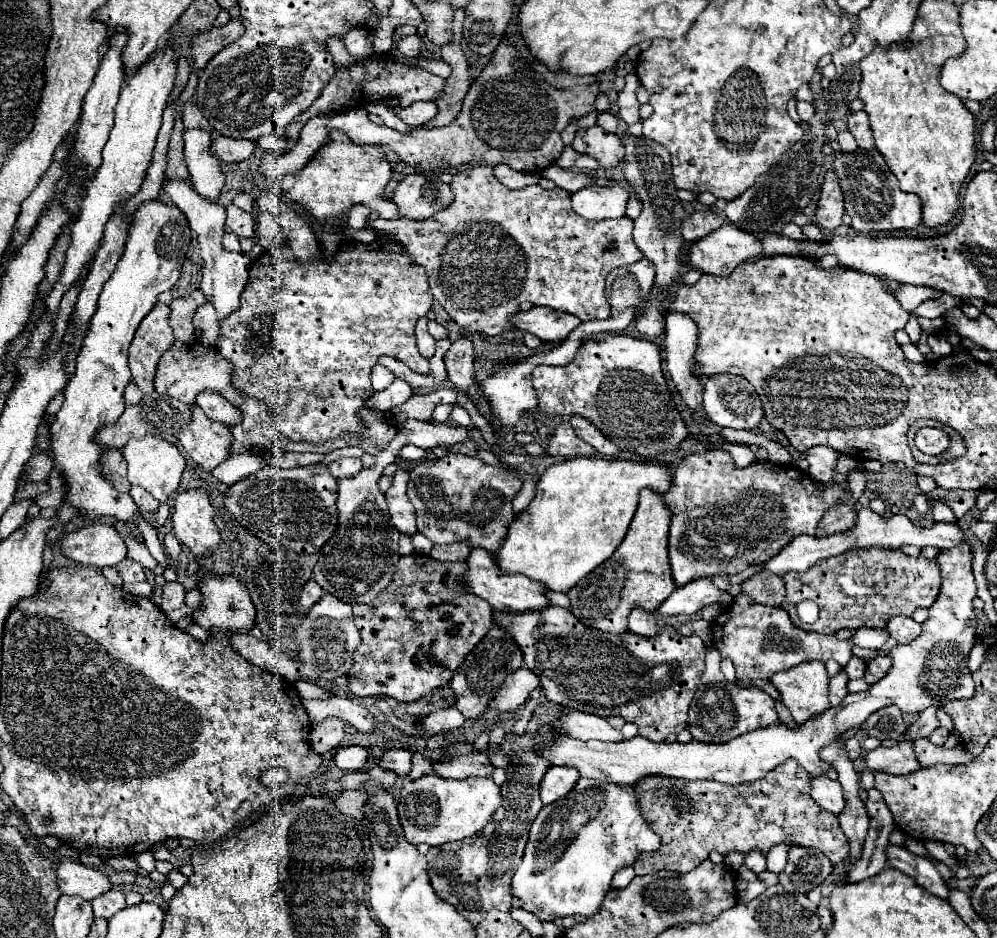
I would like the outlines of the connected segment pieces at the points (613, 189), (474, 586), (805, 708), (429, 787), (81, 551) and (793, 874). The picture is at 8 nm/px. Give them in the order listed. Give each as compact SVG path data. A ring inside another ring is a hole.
M586 186L572 194L572 208L586 220L622 218L630 194L620 186Z
M474 548L464 560L464 564L468 564L468 572L464 572L464 588L468 588L468 592L472 592L474 596L480 596L500 612L540 610L550 604L550 600L544 596L546 588L542 584L536 584L534 580L528 580L520 574L508 576L506 572L500 572L500 568L496 568L496 558L482 548Z
M818 660L772 676L772 684L782 694L784 706L798 724L828 710L828 680L826 666Z
M422 776L406 782L398 796L398 818L410 844L440 846L452 840L464 840L480 832L500 806L500 788L490 778L444 780L440 776Z
M88 524L60 542L62 554L78 564L106 568L126 558L126 544L110 524Z
M792 846L788 852L788 864L780 872L780 884L788 892L810 892L820 886L832 870L832 862L822 852L812 852L812 848Z

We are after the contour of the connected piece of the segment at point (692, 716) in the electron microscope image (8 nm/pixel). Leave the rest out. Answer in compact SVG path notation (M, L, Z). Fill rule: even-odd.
M710 648L706 654L706 668L700 678L696 696L688 712L690 734L698 742L724 742L734 736L742 736L756 728L766 728L768 724L778 724L780 718L774 708L774 700L756 686L742 688L736 682L728 682L720 672L720 654Z

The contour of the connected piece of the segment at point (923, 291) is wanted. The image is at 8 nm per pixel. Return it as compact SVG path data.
M902 284L902 288L896 290L896 300L908 312L914 312L924 300L936 300L940 296L942 296L942 292L930 290L930 288L924 288L924 286L908 286L908 284Z

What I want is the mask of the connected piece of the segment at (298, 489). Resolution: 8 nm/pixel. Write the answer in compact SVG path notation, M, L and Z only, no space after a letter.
M322 462L288 470L264 466L260 472L232 484L224 496L224 506L242 528L268 546L284 546L298 554L316 554L338 526L336 488L336 478Z

